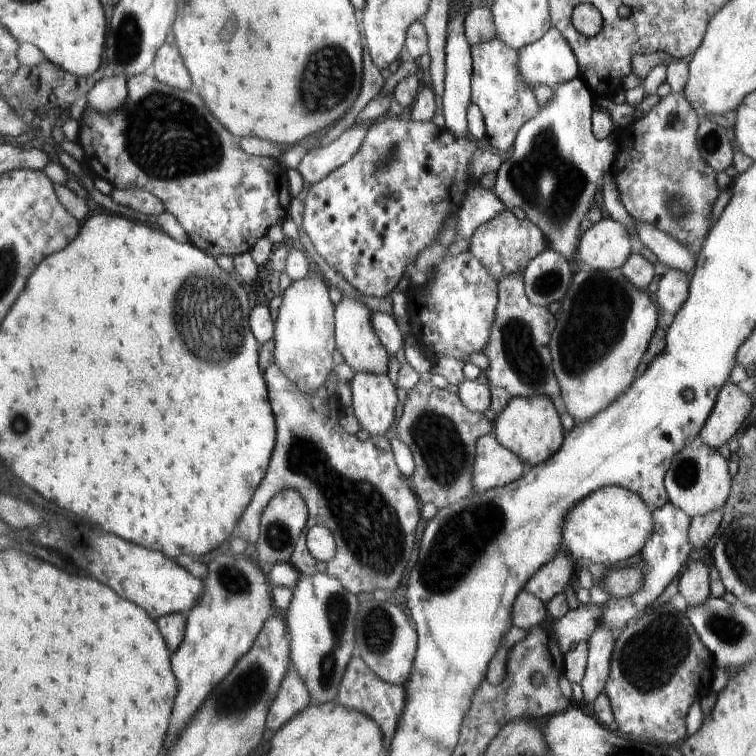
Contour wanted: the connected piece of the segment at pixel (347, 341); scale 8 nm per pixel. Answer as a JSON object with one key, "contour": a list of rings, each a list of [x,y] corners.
{"contour":[[[344,297],[335,308],[335,343],[345,362],[354,372],[386,375],[390,354],[374,334],[369,312],[360,300]]]}

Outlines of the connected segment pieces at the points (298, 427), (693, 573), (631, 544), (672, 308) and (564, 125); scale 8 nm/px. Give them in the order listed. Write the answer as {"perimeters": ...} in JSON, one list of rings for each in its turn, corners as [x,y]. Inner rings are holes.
{"perimeters":[[[[272,363],[263,372],[268,398],[275,418],[275,441],[268,468],[258,488],[254,491],[250,504],[244,509],[237,525],[237,535],[248,542],[250,547],[259,537],[259,526],[262,511],[276,494],[284,489],[292,489],[303,496],[309,510],[309,520],[297,538],[296,550],[289,562],[300,577],[317,572],[332,575],[352,594],[364,598],[374,590],[396,590],[404,568],[408,564],[410,554],[416,544],[416,530],[420,522],[421,510],[418,509],[418,498],[402,478],[402,474],[394,461],[390,442],[384,437],[370,437],[360,442],[355,435],[346,433],[338,424],[340,404],[336,387],[339,381],[332,372],[324,386],[313,395],[301,393],[289,378]],[[314,525],[326,527],[334,537],[336,550],[329,561],[316,560],[307,549],[307,532]]],[[[701,560],[689,562],[678,582],[679,592],[690,607],[704,604],[711,595],[709,566]]],[[[610,485],[583,498],[568,513],[563,524],[563,546],[580,563],[588,561],[613,567],[636,560],[646,541],[652,538],[653,528],[653,512],[639,496]]],[[[668,269],[658,282],[658,290],[653,296],[659,308],[675,315],[689,295],[690,274],[681,270]]],[[[580,76],[559,84],[554,88],[553,99],[539,110],[539,113],[525,122],[517,132],[510,151],[510,158],[503,160],[496,173],[496,180],[491,191],[509,211],[522,208],[526,218],[532,221],[544,235],[548,248],[561,254],[567,261],[577,259],[580,222],[593,207],[592,197],[602,182],[602,176],[611,170],[618,150],[617,133],[613,132],[603,140],[598,140],[592,133],[590,116],[597,107],[595,96]]]]}

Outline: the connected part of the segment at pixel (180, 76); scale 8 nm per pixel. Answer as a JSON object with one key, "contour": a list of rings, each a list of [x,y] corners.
{"contour":[[[164,43],[155,54],[154,78],[183,91],[192,90],[192,81],[176,44]]]}

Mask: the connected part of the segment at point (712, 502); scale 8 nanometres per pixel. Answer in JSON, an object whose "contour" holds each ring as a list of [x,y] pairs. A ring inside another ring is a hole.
{"contour":[[[698,436],[694,440],[684,445],[672,459],[664,477],[664,486],[669,501],[682,512],[685,512],[690,518],[702,516],[703,514],[721,510],[721,506],[728,498],[733,478],[728,473],[728,461],[719,454],[719,449],[705,445]]]}

